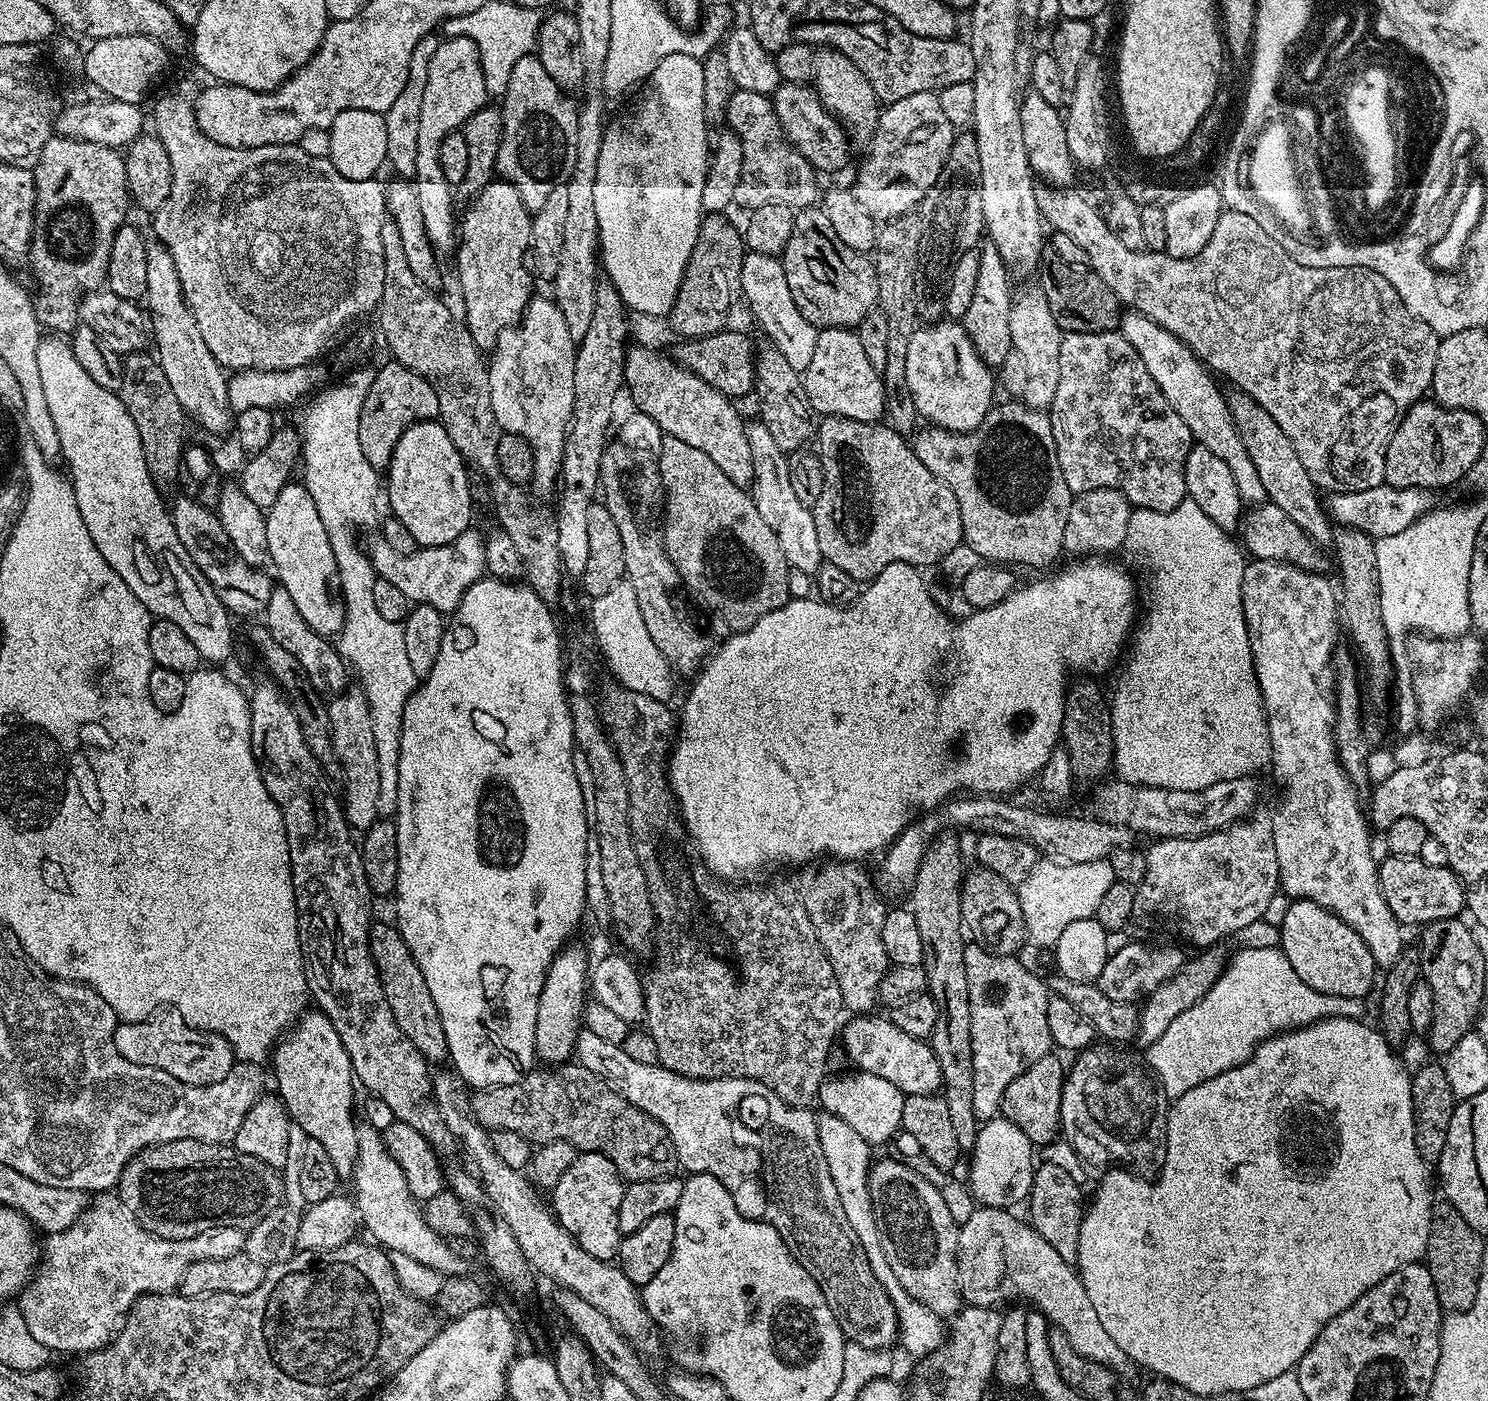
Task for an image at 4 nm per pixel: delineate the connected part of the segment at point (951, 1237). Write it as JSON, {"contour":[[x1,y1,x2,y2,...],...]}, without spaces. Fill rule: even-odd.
{"contour":[[877,1159,868,1171,868,1189,874,1206,874,1218,878,1222,878,1230,882,1234,882,1250,886,1250,886,1262,890,1262,890,1270,894,1270,894,1278,902,1282,902,1290,926,1306,941,1318,952,1318,962,1307,960,1284,958,1282,958,1262,956,1247,958,1246,958,1226,954,1218,950,1218,950,1210,946,1202,942,1202,942,1194,926,1178,918,1174,913,1165,901,1159]]}

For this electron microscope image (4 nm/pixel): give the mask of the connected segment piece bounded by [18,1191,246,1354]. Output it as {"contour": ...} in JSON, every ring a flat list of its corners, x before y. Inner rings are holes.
{"contour":[[111,1191,99,1193,99,1195,85,1207,84,1213,79,1216,65,1232,53,1232,45,1239,48,1240,45,1244,43,1241,42,1263,18,1297,20,1313,22,1314,22,1318,26,1318,26,1326,30,1330,30,1334,34,1334,34,1339,38,1342,42,1342,42,1346,46,1346,49,1353,80,1352,79,1354,87,1354,93,1352,95,1349,103,1348,112,1343,116,1333,123,1328,128,1313,132,1311,132,1307,136,1305,136,1301,139,1300,141,1296,153,1296,154,1294,162,1294,163,1292,177,1291,180,1287,181,1278,184,1277,186,1270,194,1262,198,1262,199,1260,221,1260,222,1258,241,1255,244,1251,245,1233,245,1229,243,1228,211,1228,209,1232,203,1232,194,1238,167,1240,161,1236,155,1236,152,1232,147,1232,134,1218,130,1206,126,1206,122,1203,119,1195,113,1194]]}

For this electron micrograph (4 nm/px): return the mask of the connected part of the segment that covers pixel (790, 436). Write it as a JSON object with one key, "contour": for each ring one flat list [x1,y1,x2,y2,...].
{"contour":[[765,346,759,349,756,358,756,386,754,389,754,397,756,396,756,408,760,411,758,416,759,423,766,426,766,430,770,430,770,434,774,437,774,442,778,442,778,446,786,454,797,452,799,448,805,447,809,442,808,439,815,437,818,432,818,424,814,419,812,408,808,405,806,398,806,390,804,389,804,381,801,373,794,370,794,366,790,366,790,362,786,362,786,358,782,358,782,354,777,348]]}

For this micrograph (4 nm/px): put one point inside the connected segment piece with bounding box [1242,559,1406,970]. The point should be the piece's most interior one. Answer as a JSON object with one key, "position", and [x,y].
{"position":[1321,838]}

